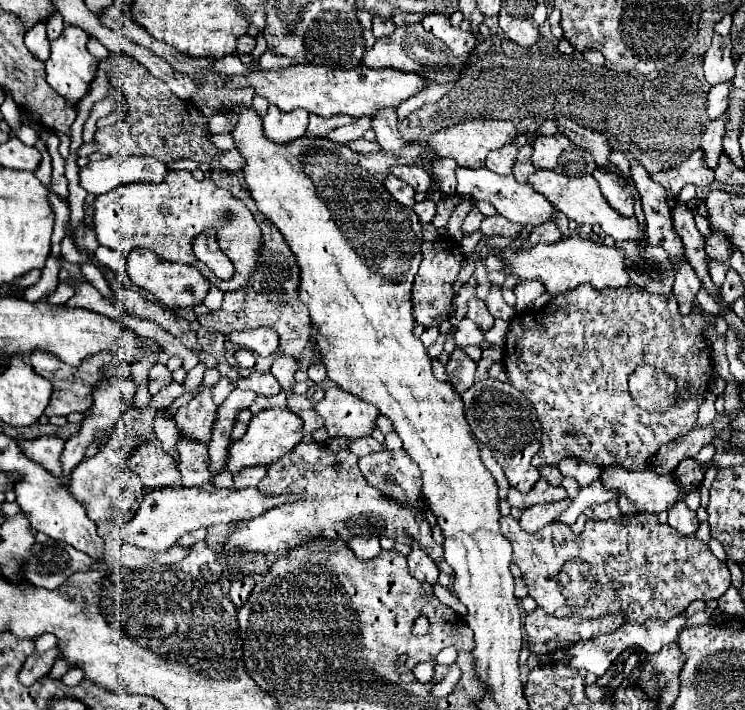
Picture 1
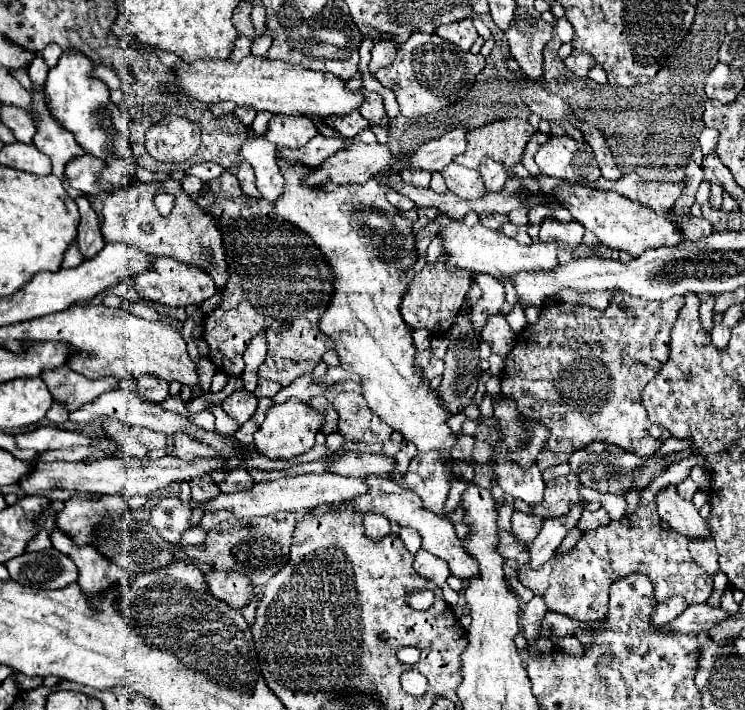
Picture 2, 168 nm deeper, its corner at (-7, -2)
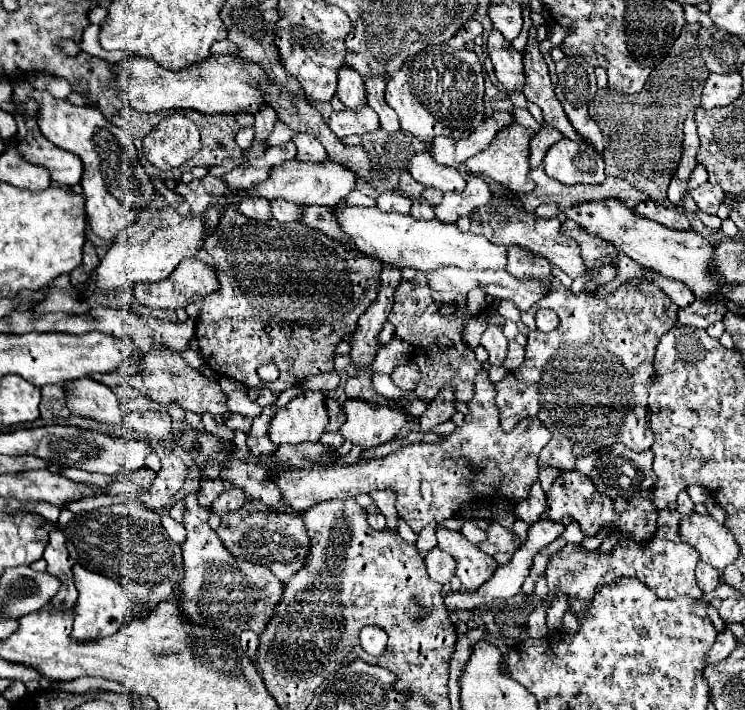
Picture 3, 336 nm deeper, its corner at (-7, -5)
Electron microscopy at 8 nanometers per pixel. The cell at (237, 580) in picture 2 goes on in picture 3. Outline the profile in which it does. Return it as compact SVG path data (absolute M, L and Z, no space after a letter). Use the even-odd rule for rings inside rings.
M188 493L184 497L184 505L186 505L184 509L186 541L182 543L184 581L180 583L182 595L180 607L184 611L184 617L190 619L192 623L210 625L234 635L240 635L244 629L252 629L254 633L260 635L270 617L274 615L274 607L282 599L284 583L278 581L266 565L234 559L226 551L218 535L208 525L210 509L198 503L196 493Z

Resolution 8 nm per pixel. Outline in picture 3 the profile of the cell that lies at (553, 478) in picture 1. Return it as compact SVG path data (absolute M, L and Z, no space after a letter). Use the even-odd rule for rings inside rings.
M542 467L540 469L540 483L542 483L544 491L548 491L552 487L552 483L556 481L558 475L560 475L560 469L552 469L552 467Z

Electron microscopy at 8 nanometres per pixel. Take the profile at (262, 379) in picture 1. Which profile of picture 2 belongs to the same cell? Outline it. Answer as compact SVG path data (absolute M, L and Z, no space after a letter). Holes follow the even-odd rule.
M260 378L260 380L258 380L258 386L256 386L256 390L254 390L254 394L256 394L256 398L274 398L280 388L282 388L282 386L280 386L278 382L262 380L262 378Z

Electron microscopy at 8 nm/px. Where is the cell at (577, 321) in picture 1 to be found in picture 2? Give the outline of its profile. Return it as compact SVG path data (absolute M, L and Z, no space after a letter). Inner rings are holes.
M616 294L604 312L568 302L546 304L540 308L540 320L518 334L516 346L506 356L500 392L506 398L514 398L516 408L524 418L540 420L548 426L550 438L546 450L558 458L570 456L594 440L608 440L622 446L626 452L646 458L670 438L668 430L650 424L646 408L642 406L642 390L668 360L670 328L680 306L684 306L682 296L674 296L666 302L650 302L628 294Z

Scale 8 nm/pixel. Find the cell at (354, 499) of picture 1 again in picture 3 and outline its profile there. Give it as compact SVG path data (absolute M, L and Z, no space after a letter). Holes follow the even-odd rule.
M436 527L438 547L450 553L456 561L454 575L460 579L464 591L476 591L482 583L486 583L498 563L494 557L482 553L476 545L472 545L460 531L450 531L444 527Z

